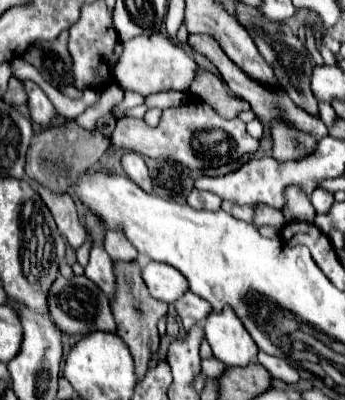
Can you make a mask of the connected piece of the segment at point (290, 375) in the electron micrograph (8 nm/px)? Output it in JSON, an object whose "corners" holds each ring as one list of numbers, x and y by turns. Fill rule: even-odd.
{"corners":[[258,354,258,362,274,376,280,378,286,384,296,384,298,382,298,372,284,360,278,356,270,356,270,354]]}

